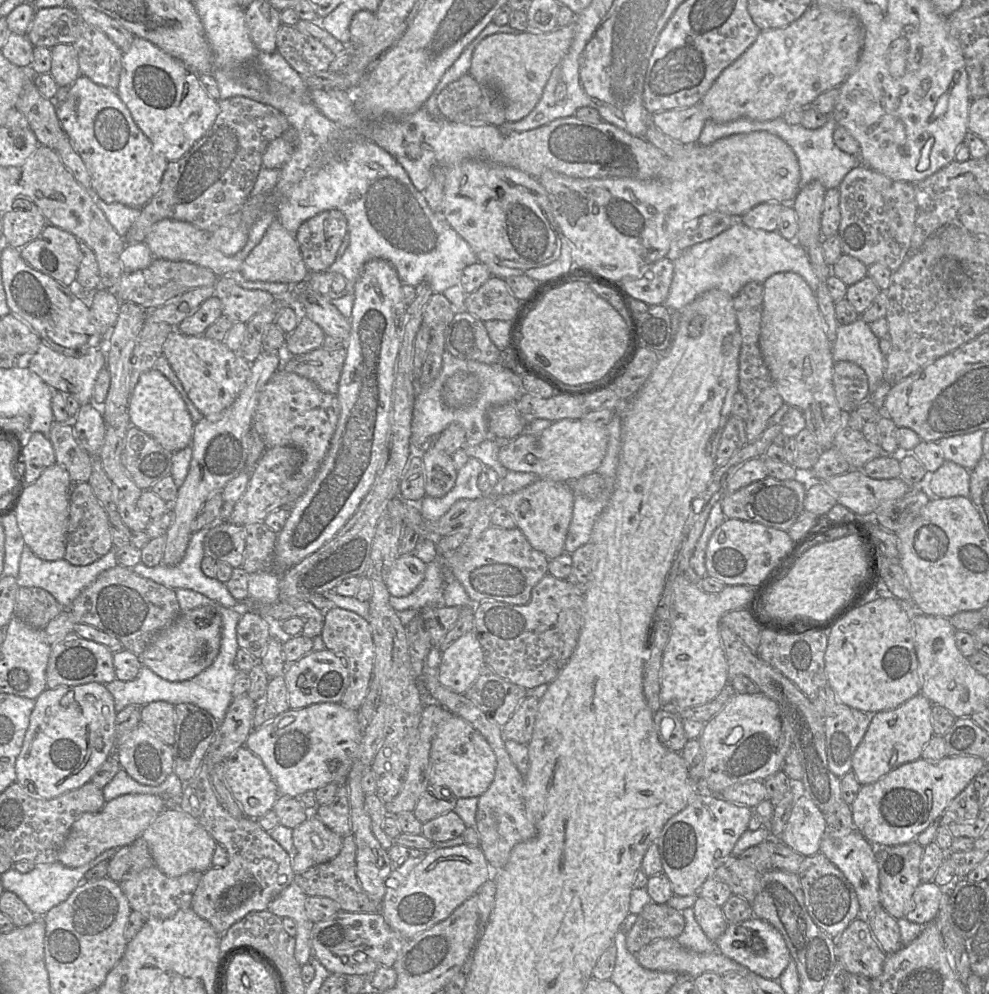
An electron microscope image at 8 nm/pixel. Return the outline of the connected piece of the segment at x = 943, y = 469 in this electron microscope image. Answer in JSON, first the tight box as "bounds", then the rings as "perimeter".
{"bounds":[930,460,970,498],"perimeter":[[[945,460],[930,476],[930,493],[936,498],[970,497],[970,471]]]}

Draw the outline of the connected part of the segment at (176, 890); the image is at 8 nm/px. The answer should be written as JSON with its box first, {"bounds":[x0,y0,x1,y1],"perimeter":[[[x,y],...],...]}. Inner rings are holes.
{"bounds":[120,865,203,919],"perimeter":[[[156,865],[139,873],[127,872],[120,882],[121,889],[128,899],[131,911],[140,912],[146,919],[168,919],[179,910],[191,907],[193,894],[203,873],[189,872],[179,877],[168,877]]]}

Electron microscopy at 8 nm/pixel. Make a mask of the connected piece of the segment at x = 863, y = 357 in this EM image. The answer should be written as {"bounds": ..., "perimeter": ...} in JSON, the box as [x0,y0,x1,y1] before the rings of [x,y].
{"bounds":[832,316,886,394],"perimeter":[[[861,316],[850,324],[838,324],[832,353],[834,362],[850,361],[864,369],[870,394],[884,381],[886,356],[881,352],[879,338]]]}

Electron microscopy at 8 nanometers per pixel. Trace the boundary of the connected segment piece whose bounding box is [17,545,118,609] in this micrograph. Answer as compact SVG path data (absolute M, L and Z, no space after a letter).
M24 546L21 553L17 584L19 587L39 587L48 591L57 602L68 609L82 590L91 584L100 573L118 565L115 548L95 562L86 566L70 564L65 558L55 561L45 561L37 557L28 546Z

